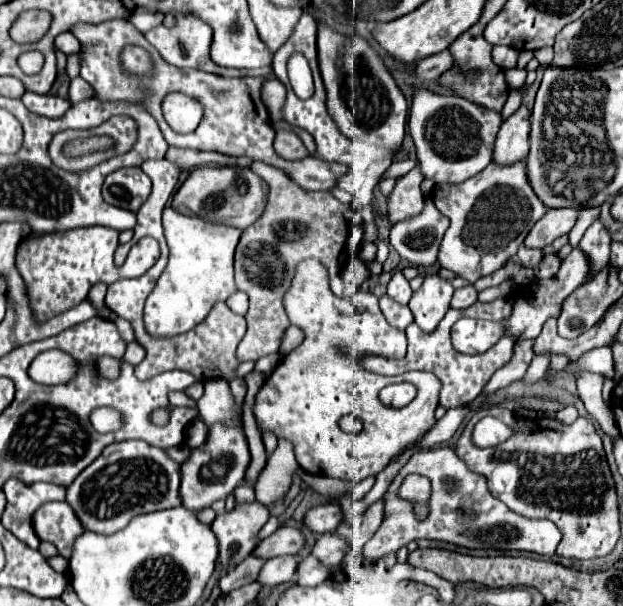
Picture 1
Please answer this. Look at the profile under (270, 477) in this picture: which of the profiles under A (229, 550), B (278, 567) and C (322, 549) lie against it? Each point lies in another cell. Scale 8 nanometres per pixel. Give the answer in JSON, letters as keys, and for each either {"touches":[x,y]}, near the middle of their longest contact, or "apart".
{"A":{"touches":[262,504]},"B":"apart","C":"apart"}

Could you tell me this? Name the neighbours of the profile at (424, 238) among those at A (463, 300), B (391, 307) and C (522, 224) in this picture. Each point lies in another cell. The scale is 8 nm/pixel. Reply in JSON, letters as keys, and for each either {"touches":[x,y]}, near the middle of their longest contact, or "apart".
{"A":"apart","B":"apart","C":{"touches":[446,229]}}

